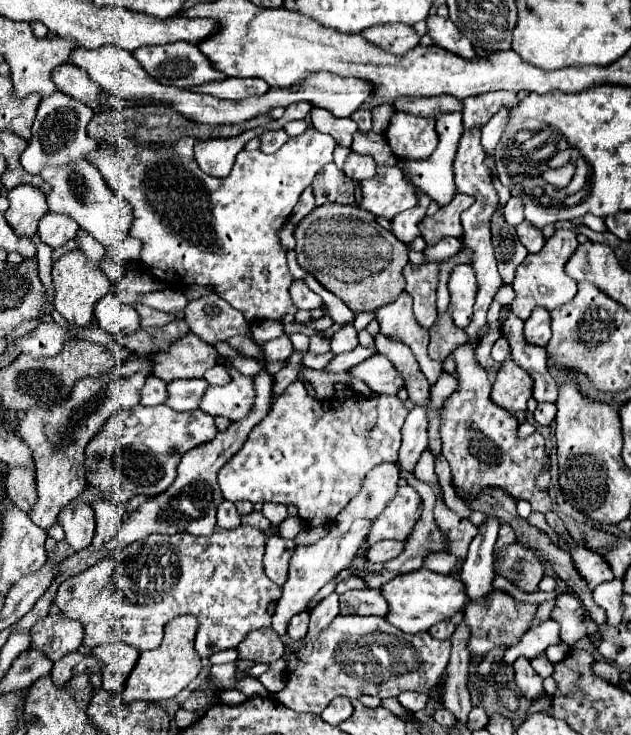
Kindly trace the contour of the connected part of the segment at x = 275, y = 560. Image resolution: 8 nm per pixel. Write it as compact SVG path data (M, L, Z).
M272 525L272 535L266 541L266 553L264 553L264 569L266 575L276 581L278 585L284 585L288 575L288 561L290 553L296 549L294 539L286 539L278 535L278 525Z

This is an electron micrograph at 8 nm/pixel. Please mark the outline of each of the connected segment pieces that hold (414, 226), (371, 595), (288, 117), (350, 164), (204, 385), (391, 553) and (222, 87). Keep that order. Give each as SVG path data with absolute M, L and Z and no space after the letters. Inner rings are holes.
M416 189L416 197L418 197L418 203L412 209L408 209L392 219L392 233L404 243L414 241L414 237L420 233L418 223L426 217L426 209L432 201L426 193L420 193L420 189Z
M380 589L348 591L340 595L340 615L386 615L388 603Z
M308 101L292 103L292 105L286 107L286 113L284 113L278 121L272 121L270 129L280 129L280 127L284 127L288 121L292 121L292 119L306 119L306 117L310 115L310 111L312 111L312 105L308 105Z
M352 151L344 163L344 173L350 179L358 179L358 181L370 179L376 175L376 161L370 155L362 155L362 153Z
M180 379L168 383L168 399L166 405L176 411L194 411L198 409L204 389L208 389L208 381L204 379Z
M378 541L376 545L372 545L368 549L368 561L372 563L386 563L394 557L398 557L404 551L404 543L402 541Z
M226 79L226 81L214 81L208 85L200 85L192 91L208 93L218 99L244 99L244 97L260 97L268 93L270 85L260 79Z

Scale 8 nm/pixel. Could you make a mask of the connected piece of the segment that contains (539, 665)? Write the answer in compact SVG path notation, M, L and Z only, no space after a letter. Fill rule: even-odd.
M542 655L542 657L536 657L536 659L532 659L532 667L534 667L534 671L542 677L542 679L546 679L546 677L550 677L552 675L552 663Z

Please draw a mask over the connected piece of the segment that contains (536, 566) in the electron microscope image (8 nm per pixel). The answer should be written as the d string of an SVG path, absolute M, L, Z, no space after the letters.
M514 541L494 557L494 571L496 575L506 577L514 587L526 593L536 593L546 575L546 561L540 561L534 549Z

